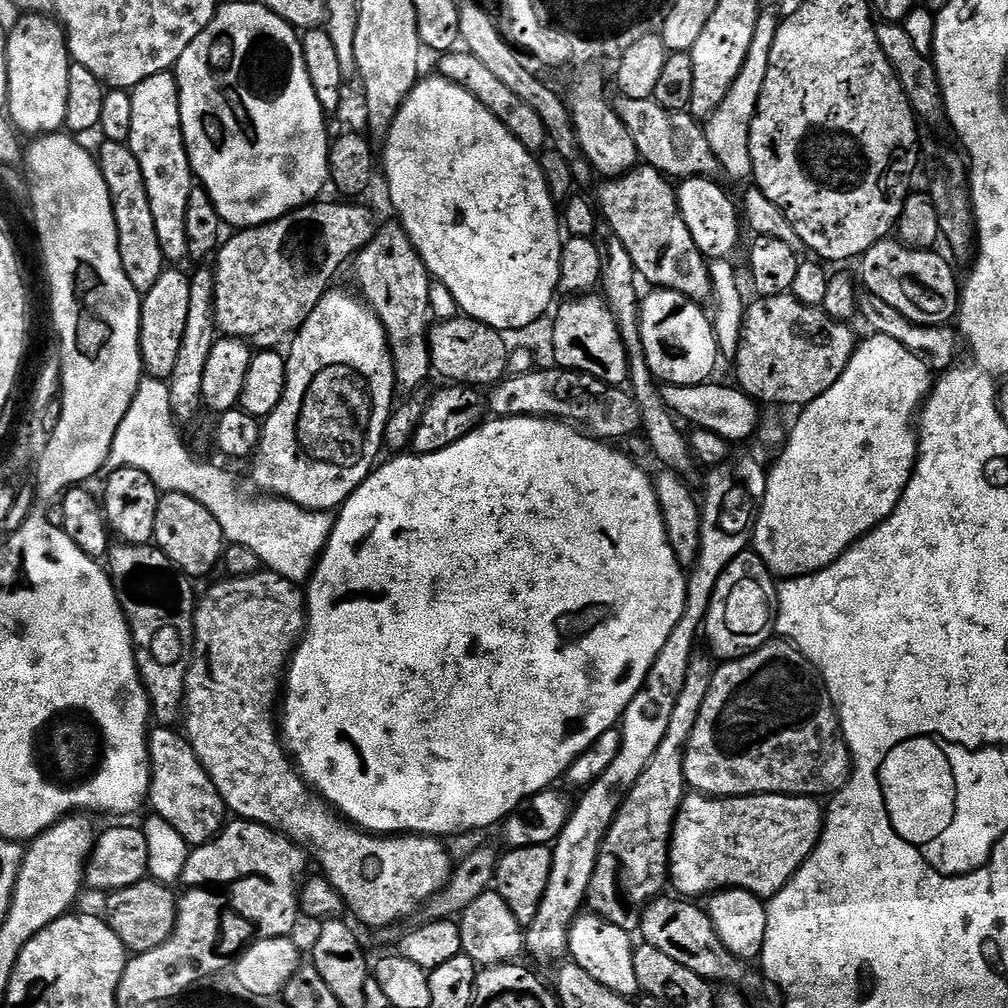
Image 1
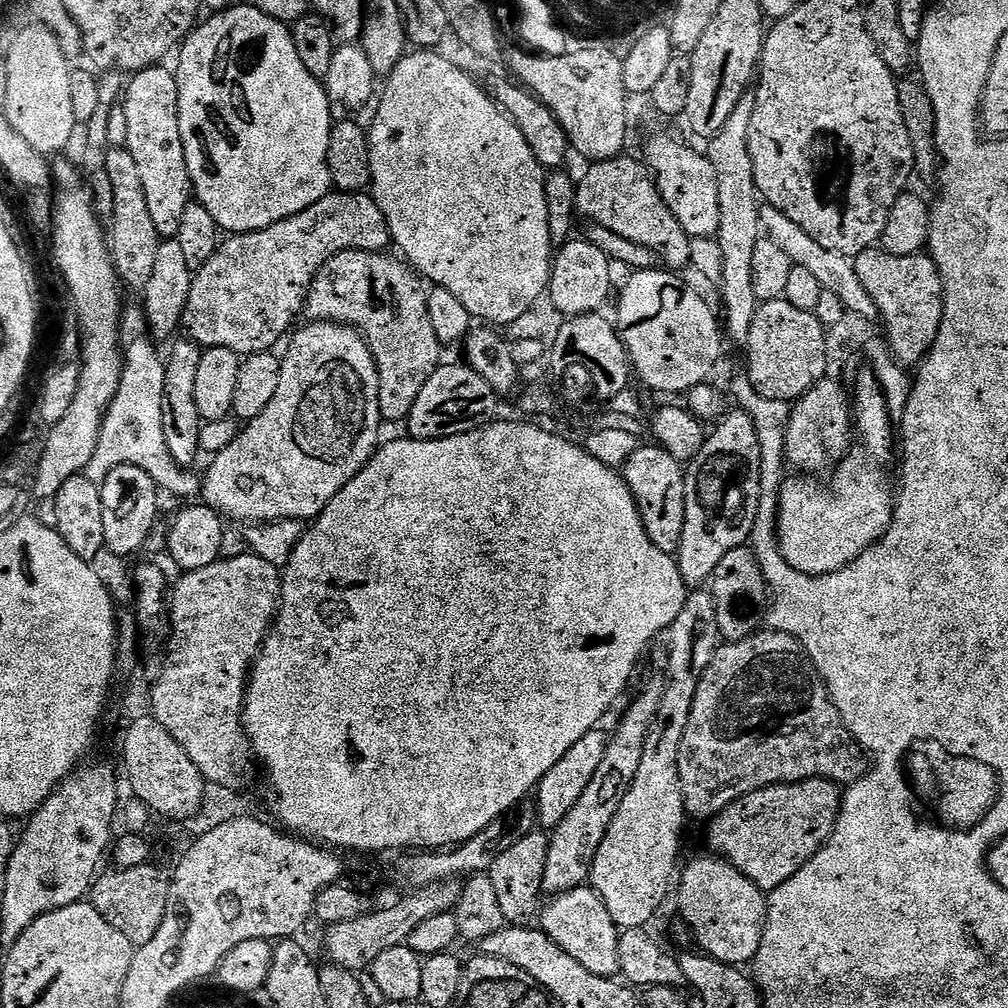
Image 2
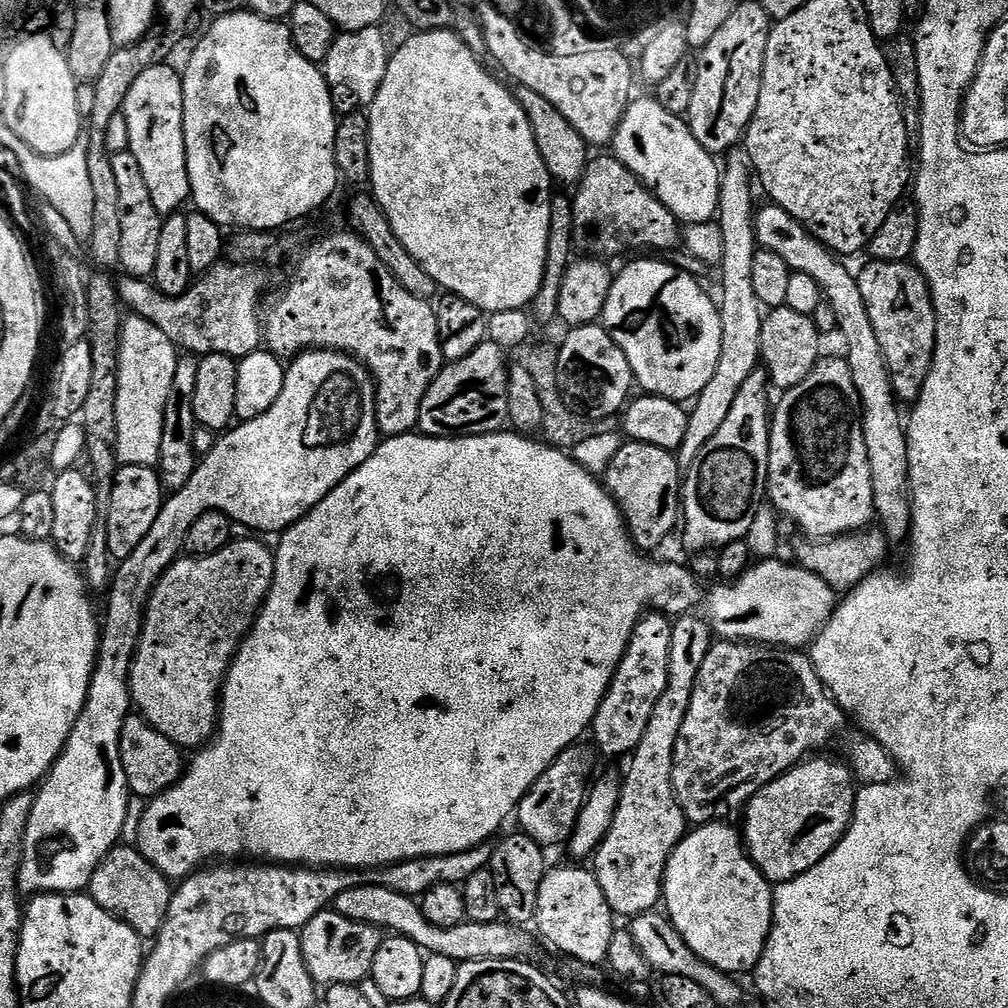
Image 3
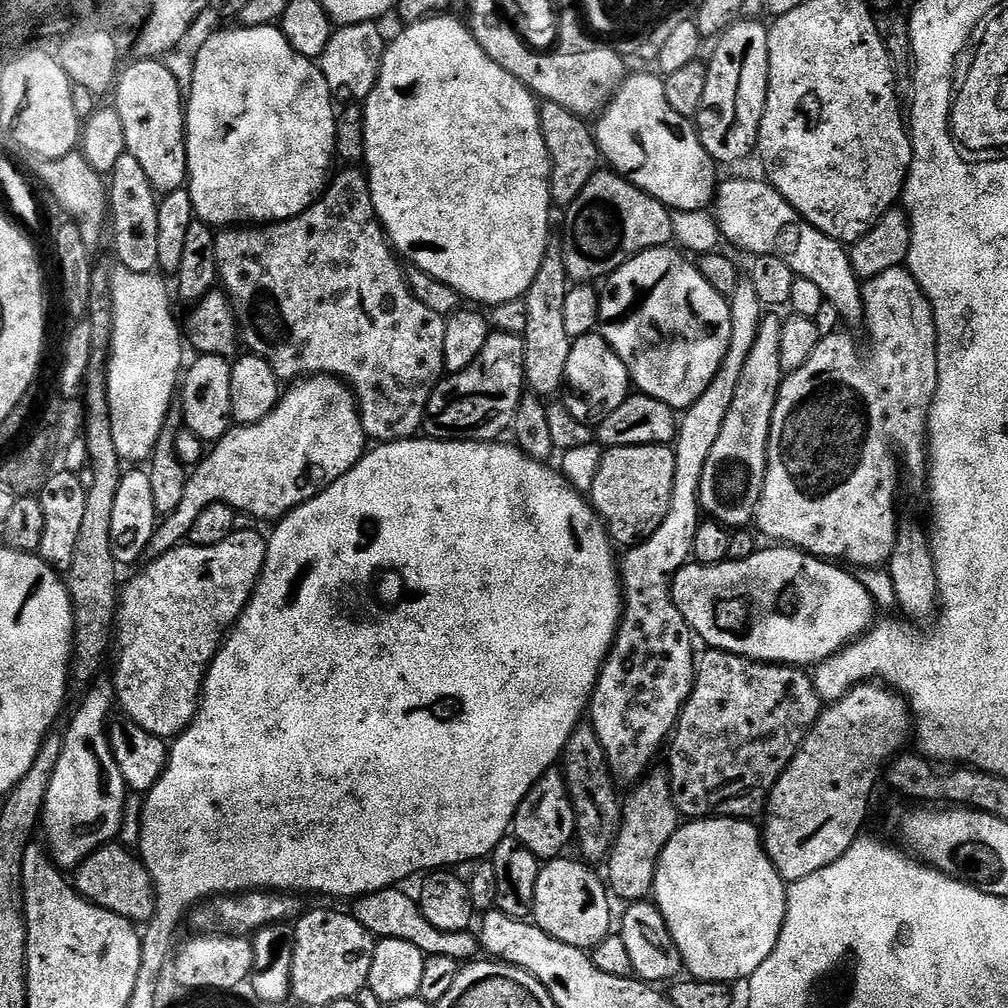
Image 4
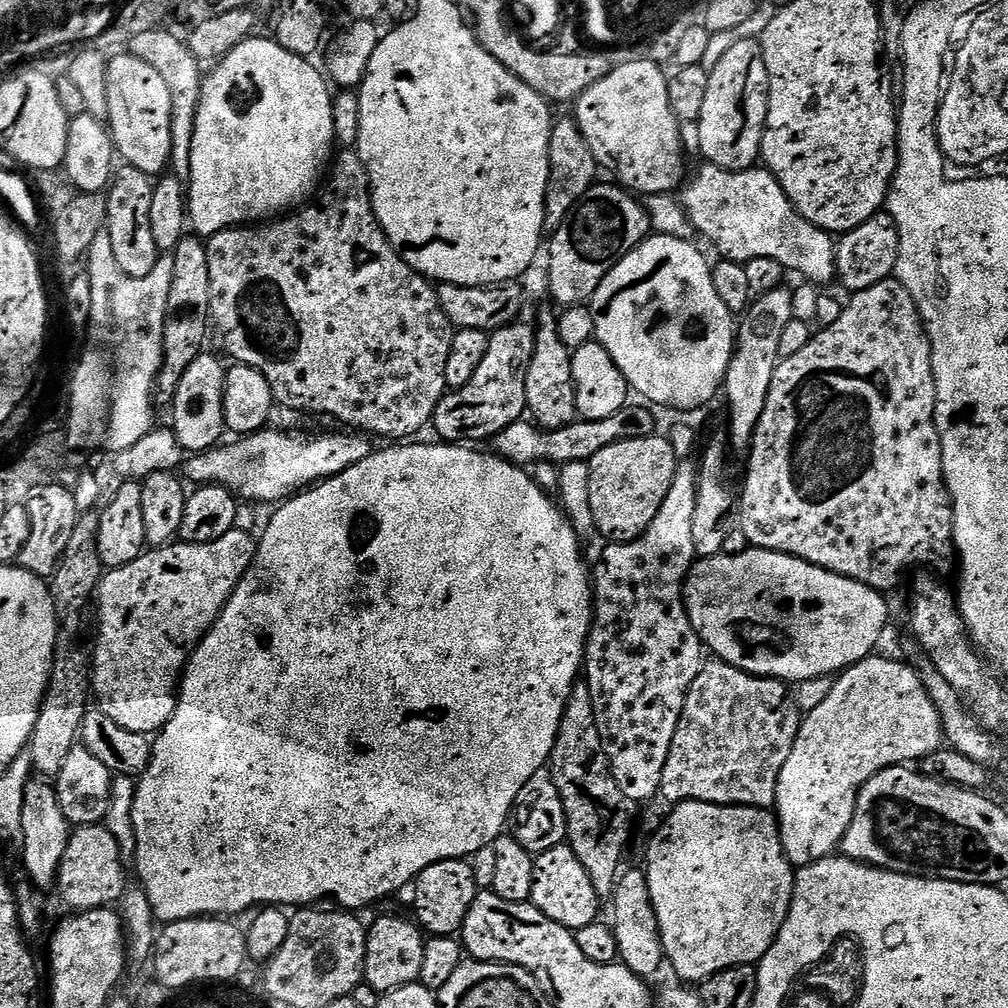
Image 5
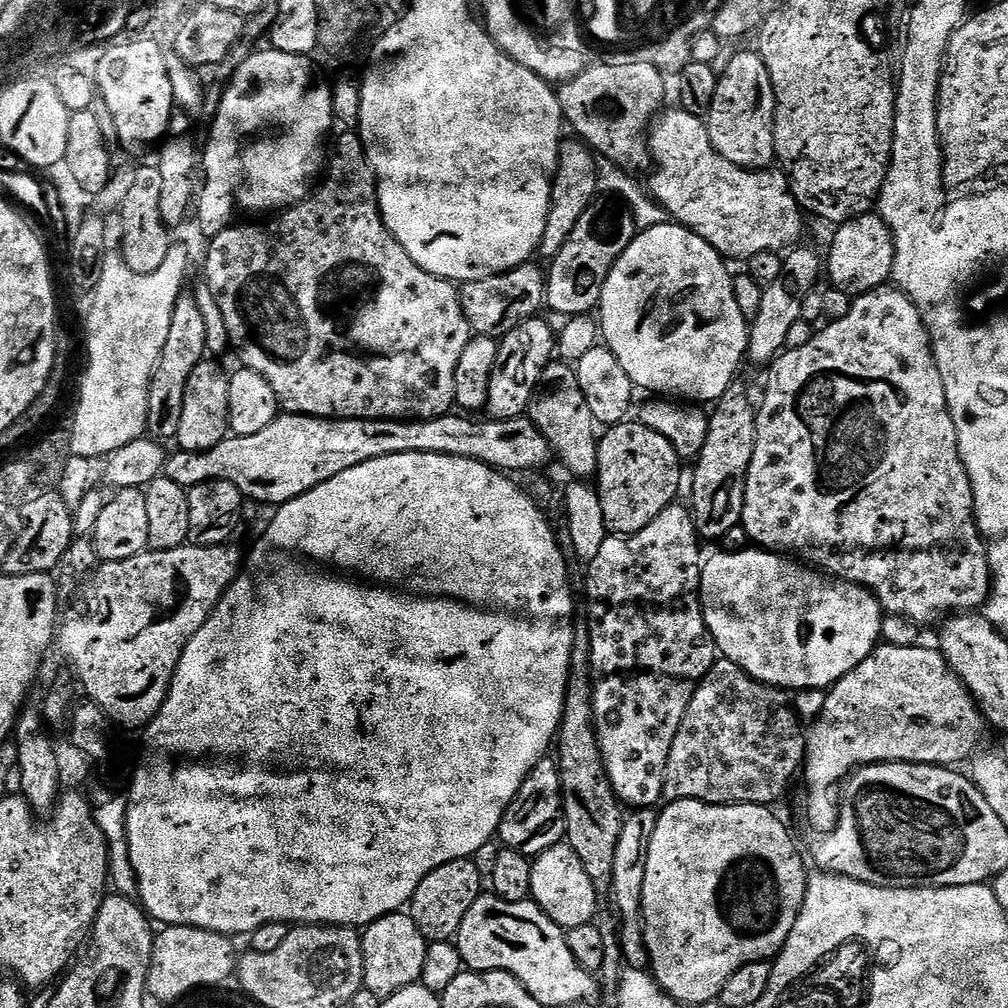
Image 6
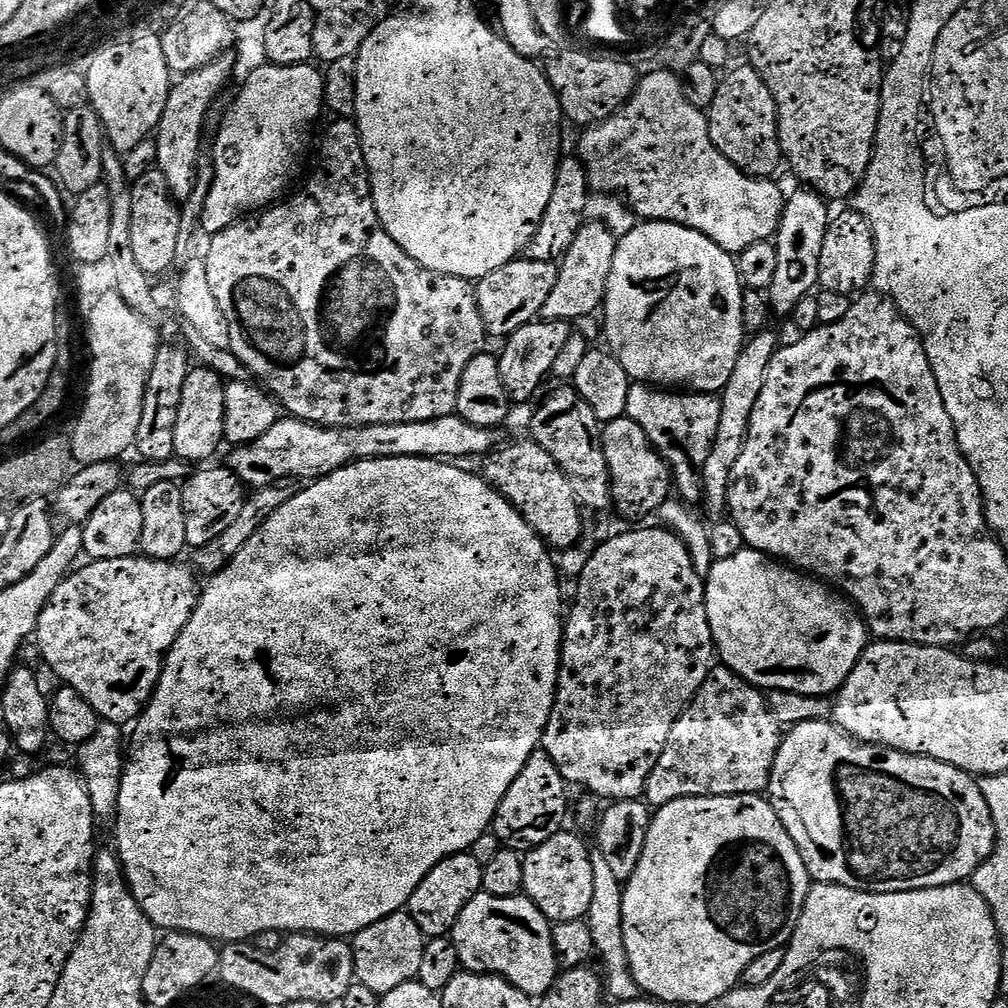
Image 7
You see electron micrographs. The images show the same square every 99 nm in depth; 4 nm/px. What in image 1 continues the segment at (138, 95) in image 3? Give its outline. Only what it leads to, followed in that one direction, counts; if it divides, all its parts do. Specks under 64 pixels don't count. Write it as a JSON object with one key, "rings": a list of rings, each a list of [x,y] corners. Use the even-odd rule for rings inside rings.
{"rings":[[[163,72],[143,80],[137,88],[131,89],[130,95],[134,116],[130,121],[127,145],[142,168],[140,180],[147,192],[162,254],[165,261],[176,264],[188,256],[186,205],[189,192],[194,187],[192,165],[188,163],[184,131],[180,125],[180,91],[175,75]]]}

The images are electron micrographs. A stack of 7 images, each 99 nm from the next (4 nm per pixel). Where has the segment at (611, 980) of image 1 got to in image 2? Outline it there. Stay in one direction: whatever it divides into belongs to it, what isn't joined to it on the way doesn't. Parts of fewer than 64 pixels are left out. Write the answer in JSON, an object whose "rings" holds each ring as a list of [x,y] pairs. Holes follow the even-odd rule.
{"rings":[[[585,886],[553,895],[549,900],[552,901],[549,904],[547,901],[539,913],[539,927],[550,939],[558,942],[558,946],[562,946],[570,958],[582,962],[590,974],[615,977],[620,970],[618,942],[621,929],[617,928],[614,918],[610,918],[610,910],[606,910],[600,895]]]}

